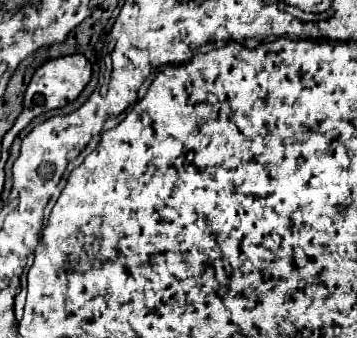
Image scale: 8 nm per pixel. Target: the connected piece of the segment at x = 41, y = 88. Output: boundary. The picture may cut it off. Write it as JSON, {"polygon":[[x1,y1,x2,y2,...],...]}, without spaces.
{"polygon":[[67,55,43,63,25,95,45,95,46,111,65,107,75,101,91,79,91,63,85,55]]}

